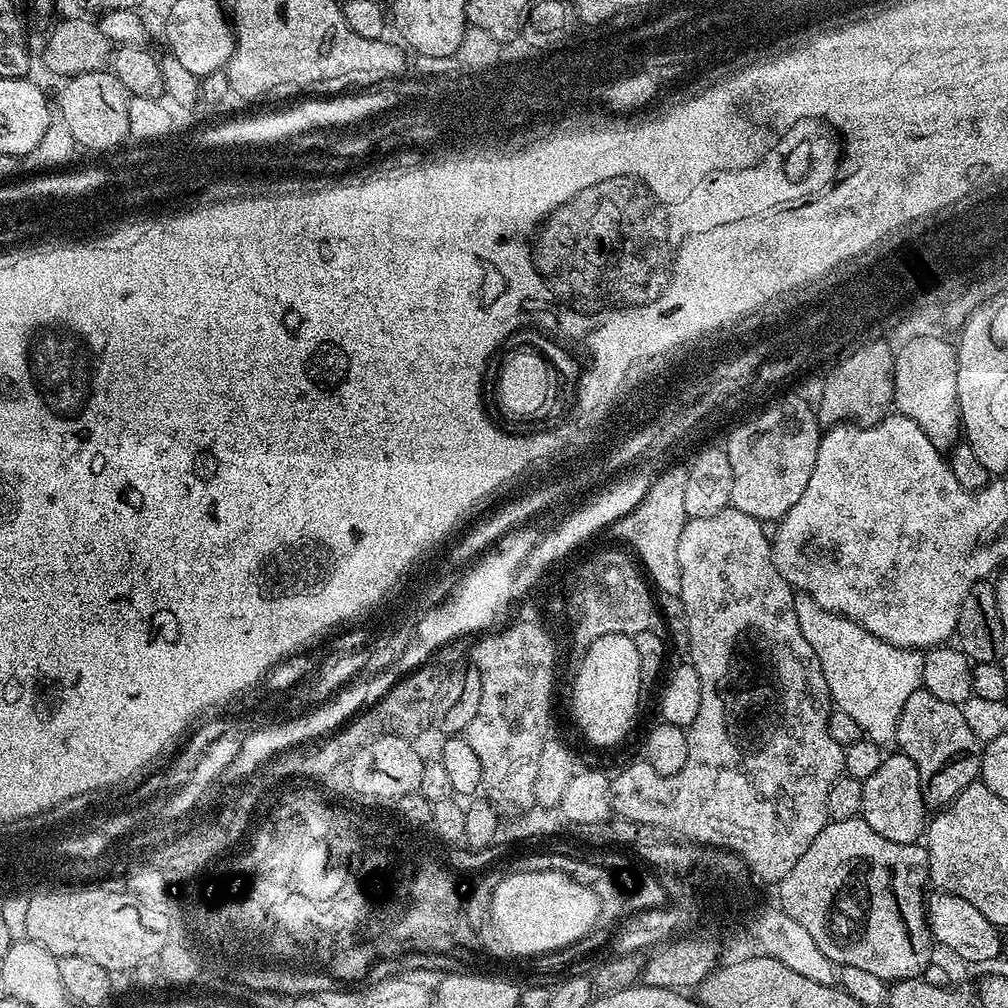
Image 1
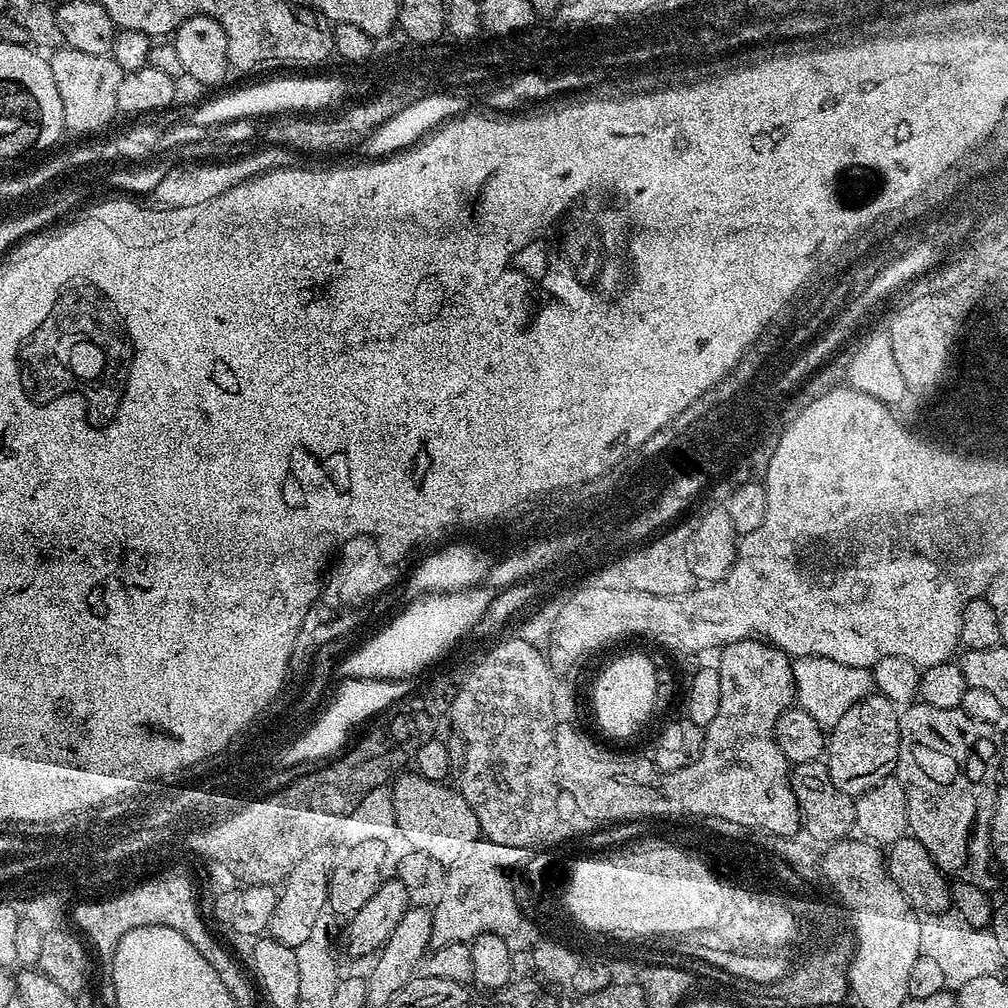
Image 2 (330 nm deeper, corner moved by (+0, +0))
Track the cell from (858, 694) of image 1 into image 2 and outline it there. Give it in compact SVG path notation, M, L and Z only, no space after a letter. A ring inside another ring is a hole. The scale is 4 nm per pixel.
M797 656L792 660L792 673L796 683L796 700L799 707L804 708L806 714L810 714L810 718L814 718L814 722L818 722L818 726L825 730L838 726L838 718L842 718L842 714L846 714L846 710L850 710L854 702L871 696L874 692L873 673L869 669L842 666L842 662L834 662L830 658Z

